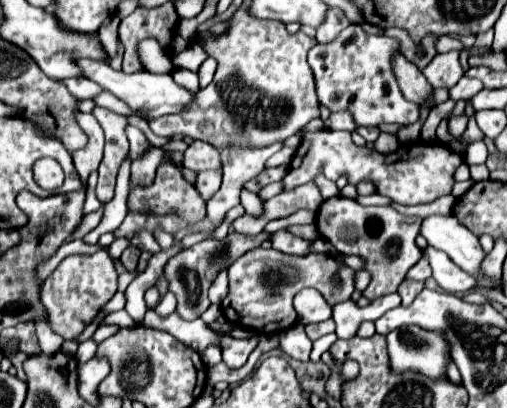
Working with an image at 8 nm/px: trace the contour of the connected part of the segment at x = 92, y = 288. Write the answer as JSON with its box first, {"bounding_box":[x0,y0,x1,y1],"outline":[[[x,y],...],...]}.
{"bounding_box":[41,249,117,341],"outline":[[[105,249],[93,255],[69,255],[41,285],[41,301],[49,327],[65,341],[75,341],[117,291],[117,271]]]}

